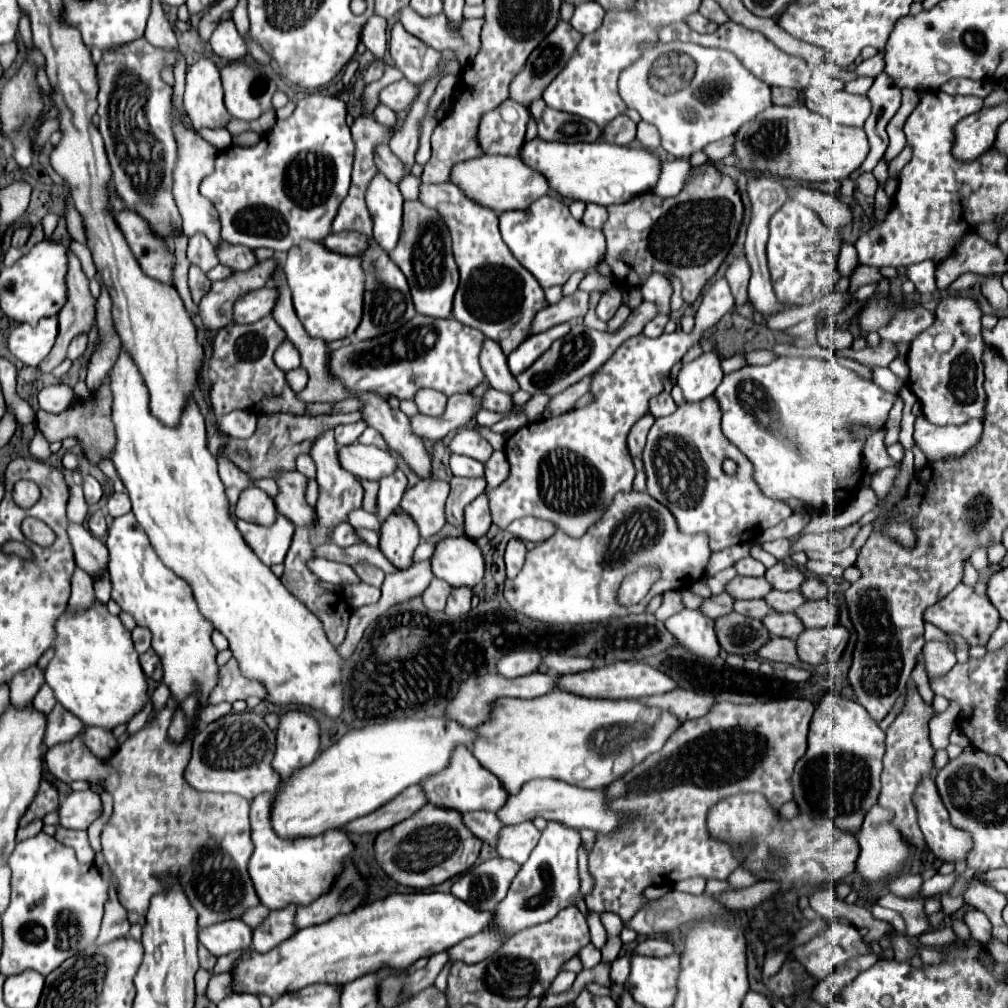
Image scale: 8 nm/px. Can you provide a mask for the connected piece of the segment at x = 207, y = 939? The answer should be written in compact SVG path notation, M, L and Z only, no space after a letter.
M240 918L224 920L198 932L200 944L204 944L214 956L230 954L232 950L248 950L252 946L252 928Z

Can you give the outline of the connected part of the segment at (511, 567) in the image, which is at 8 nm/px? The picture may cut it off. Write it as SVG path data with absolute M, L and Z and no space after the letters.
M512 538L508 542L506 554L504 554L504 558L506 558L506 576L508 578L516 578L516 574L522 570L524 562L526 562L526 552L528 550L526 550L526 546L520 540Z

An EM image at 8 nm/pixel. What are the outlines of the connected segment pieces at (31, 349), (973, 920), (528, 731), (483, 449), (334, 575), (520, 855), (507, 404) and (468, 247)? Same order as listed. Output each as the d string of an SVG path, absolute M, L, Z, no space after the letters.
M42 318L38 324L18 324L8 336L8 350L26 366L38 366L54 346L58 320Z
M972 910L964 916L970 932L972 932L972 938L976 942L980 942L982 946L988 946L990 940L992 940L992 926L988 922L988 918L984 914L980 914L978 910Z
M552 690L544 698L534 700L514 700L502 698L496 702L496 714L488 726L480 726L484 742L476 742L472 754L478 762L490 770L510 794L518 794L520 788L538 778L556 778L580 788L606 788L644 762L650 754L662 750L666 740L682 726L672 712L662 708L652 708L640 700L606 700L606 698L586 698L566 690Z
M460 428L454 434L454 438L450 440L448 448L452 454L470 456L480 462L486 462L492 456L492 446L488 444L486 438L480 436L480 432L476 428Z
M312 558L308 564L312 574L316 574L320 580L334 584L338 590L342 590L350 582L360 582L360 578L354 574L354 570L348 564L338 564L338 562L328 562L322 558Z
M532 822L506 826L504 834L500 834L498 854L502 858L524 864L528 860L528 856L532 854L532 850L536 848L538 838L540 838L540 830Z
M488 388L482 396L482 408L492 410L492 412L506 412L512 408L512 398L510 398L510 394Z
M452 182L422 184L420 200L436 208L452 232L452 248L460 270L460 286L454 296L452 316L462 324L472 324L472 328L478 328L486 338L496 340L504 354L510 354L528 338L528 326L536 310L546 306L544 290L536 278L516 262L504 244L498 230L498 216L490 208L478 206Z

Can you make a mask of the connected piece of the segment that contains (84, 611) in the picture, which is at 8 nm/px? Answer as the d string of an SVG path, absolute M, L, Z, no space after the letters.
M94 602L88 608L66 610L54 624L54 658L46 666L46 684L54 690L56 702L78 716L84 726L116 728L130 722L142 710L148 696L146 676L138 662L132 636L118 616L110 614L106 604Z

